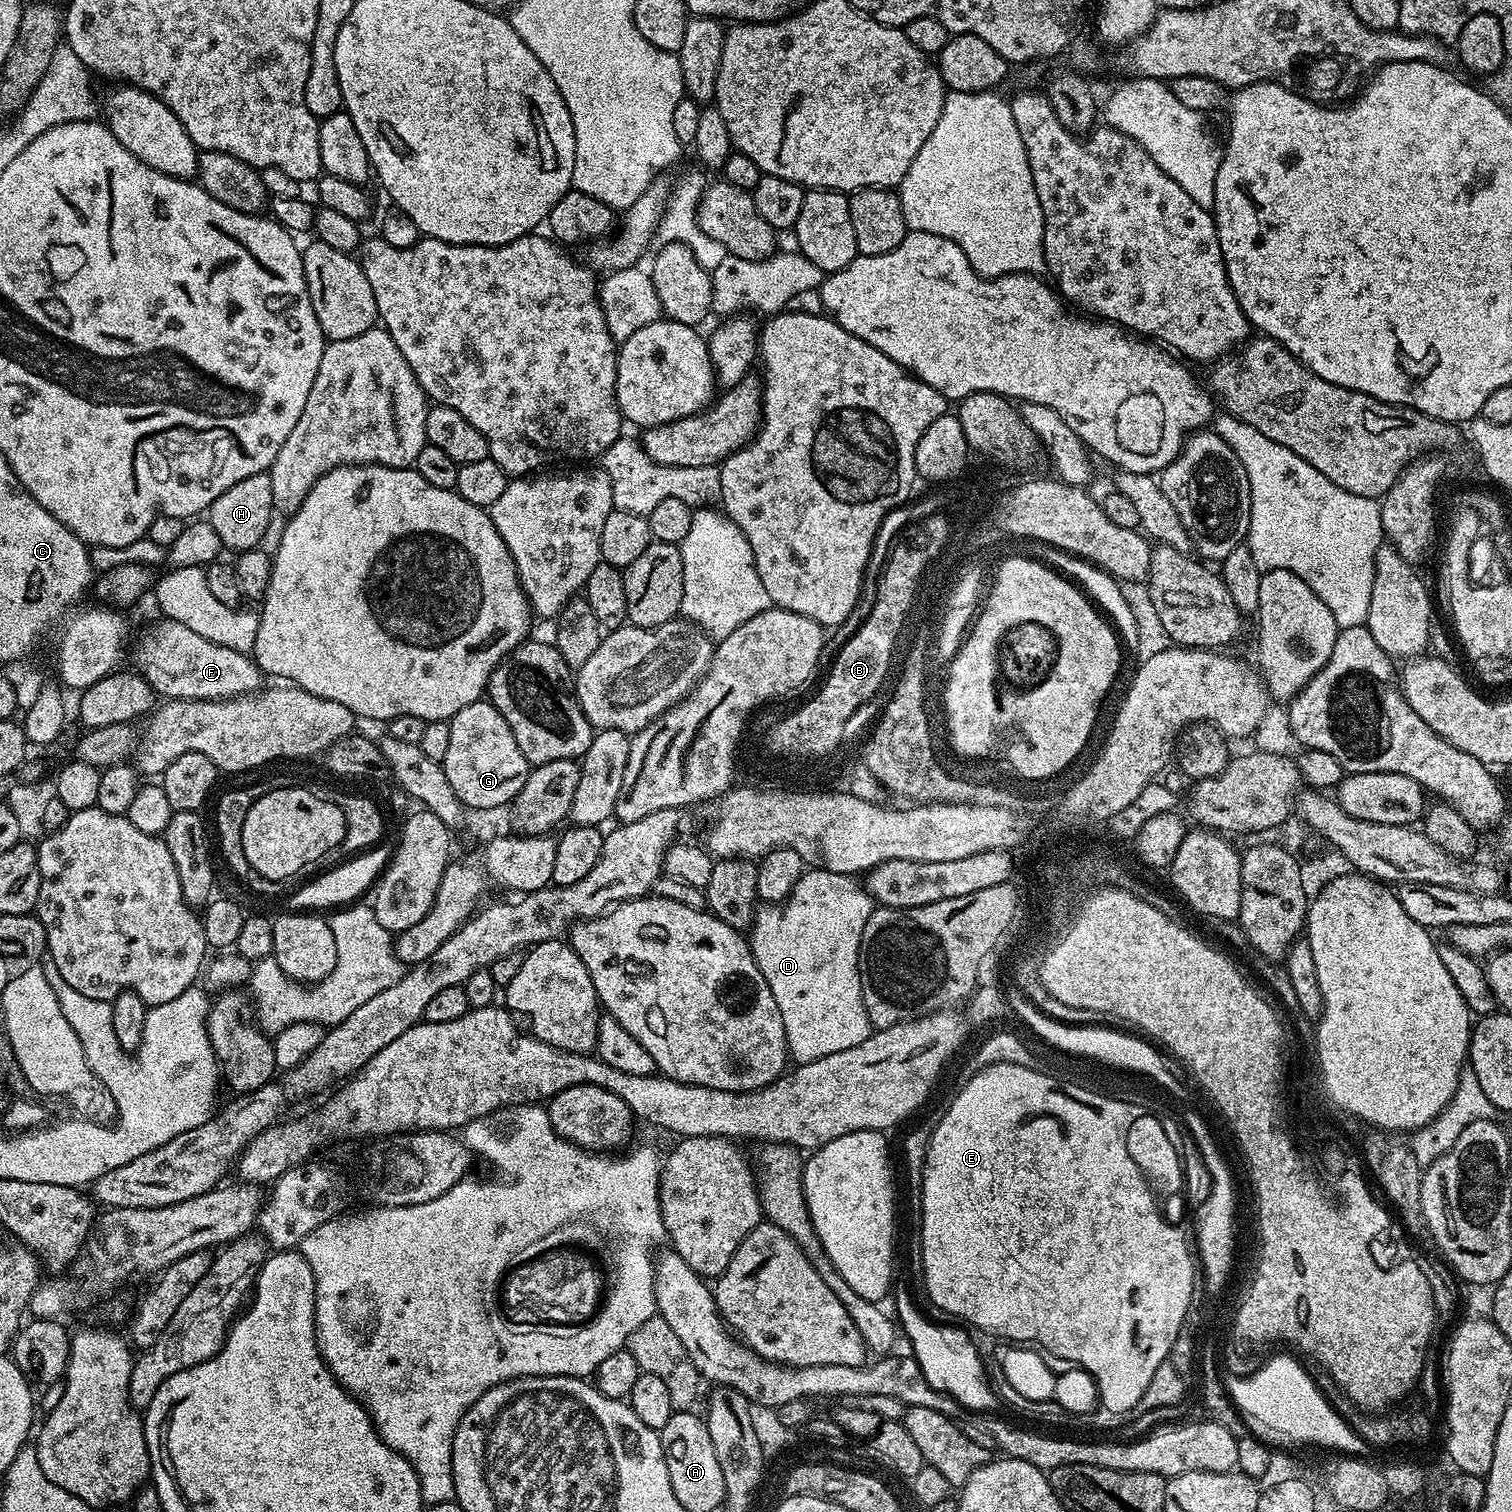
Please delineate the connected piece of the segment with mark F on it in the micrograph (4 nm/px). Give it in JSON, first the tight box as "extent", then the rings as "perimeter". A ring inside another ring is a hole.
{"extent":[136,618,262,700],"perimeter":[[[160,618],[149,632],[141,634],[136,644],[136,664],[139,675],[157,697],[168,700],[226,700],[233,696],[247,696],[261,687],[262,673],[249,653],[230,650],[230,646],[218,646],[218,642],[210,642],[210,638],[202,638],[202,634],[194,634],[194,630],[182,626],[182,622],[167,618]]]}

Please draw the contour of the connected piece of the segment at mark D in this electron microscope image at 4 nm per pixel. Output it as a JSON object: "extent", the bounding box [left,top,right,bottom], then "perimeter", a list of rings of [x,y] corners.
{"extent":[752,868,874,1065],"perimeter":[[[812,868],[805,871],[787,900],[757,907],[756,917],[752,919],[752,957],[774,994],[774,1002],[778,1002],[778,1014],[782,1014],[788,1051],[797,1065],[826,1058],[826,1054],[838,1054],[838,1050],[850,1050],[850,1046],[866,1042],[866,1038],[874,1031],[872,1023],[868,1021],[860,985],[862,930],[874,911],[874,901],[856,882],[846,874]]]}

